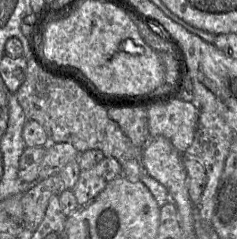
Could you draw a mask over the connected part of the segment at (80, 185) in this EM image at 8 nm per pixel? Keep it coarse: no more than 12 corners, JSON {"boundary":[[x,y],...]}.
{"boundary":[[105,157],[80,170],[71,190],[86,206],[122,175],[122,165]]}

